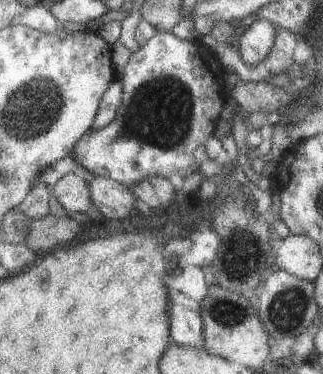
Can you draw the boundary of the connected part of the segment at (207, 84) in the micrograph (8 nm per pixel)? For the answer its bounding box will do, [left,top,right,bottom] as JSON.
[72,31,228,187]

